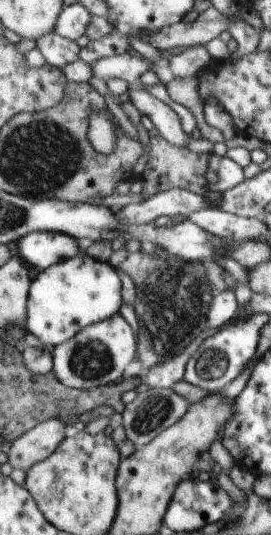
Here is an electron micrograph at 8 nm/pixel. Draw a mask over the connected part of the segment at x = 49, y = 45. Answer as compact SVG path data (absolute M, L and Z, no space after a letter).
M56 30L38 40L23 37L16 46L23 54L35 48L41 49L48 58L48 64L60 69L77 62L82 55L82 48L76 41L68 39Z

